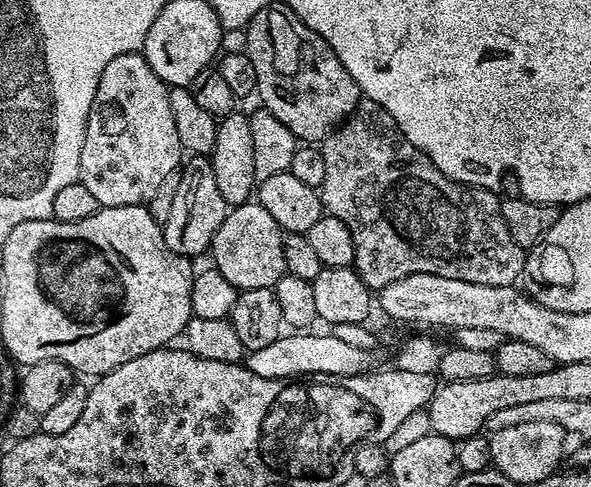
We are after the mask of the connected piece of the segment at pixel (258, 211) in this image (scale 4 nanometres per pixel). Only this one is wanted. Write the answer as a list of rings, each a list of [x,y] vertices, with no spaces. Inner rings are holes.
[[[260,203],[237,204],[229,211],[222,226],[218,226],[218,230],[214,234],[210,249],[211,263],[222,274],[222,278],[226,278],[226,282],[230,282],[240,292],[259,288],[275,289],[278,278],[286,275],[282,254],[284,233],[284,229],[278,226],[278,222],[274,222],[274,218],[270,218],[270,214]]]

